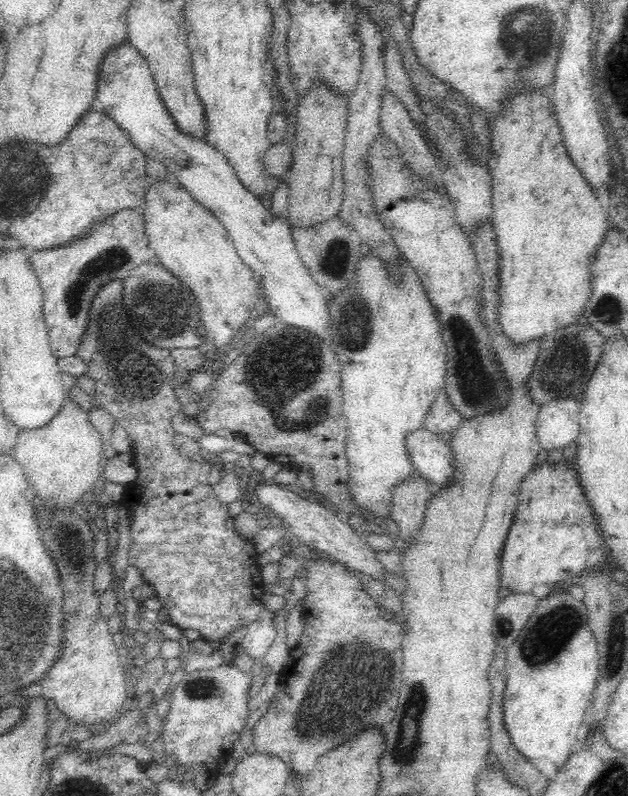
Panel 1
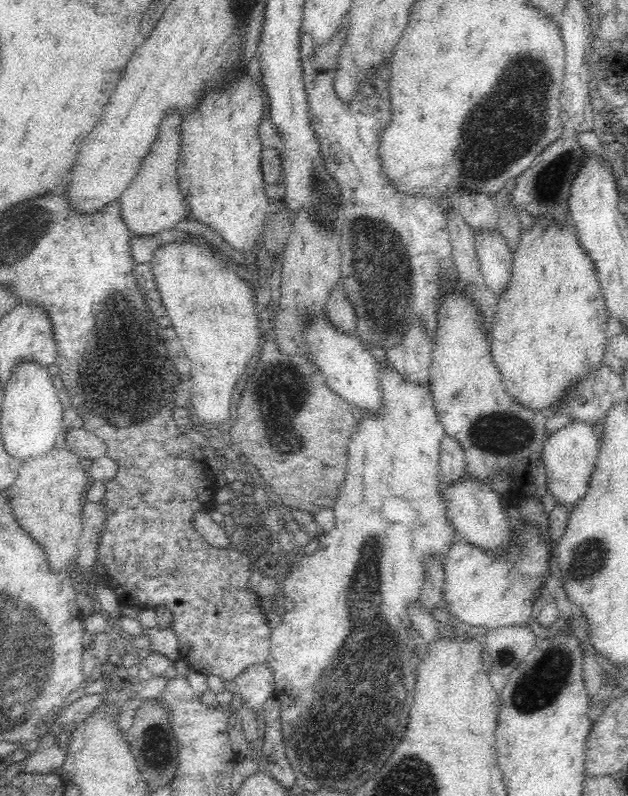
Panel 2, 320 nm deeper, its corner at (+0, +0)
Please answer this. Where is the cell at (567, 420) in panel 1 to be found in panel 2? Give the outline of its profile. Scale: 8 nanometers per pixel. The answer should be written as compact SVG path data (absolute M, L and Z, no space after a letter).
M576 421L548 434L543 450L543 463L546 466L547 490L550 490L556 506L570 506L572 510L587 495L599 455L599 440L594 427L584 421Z

